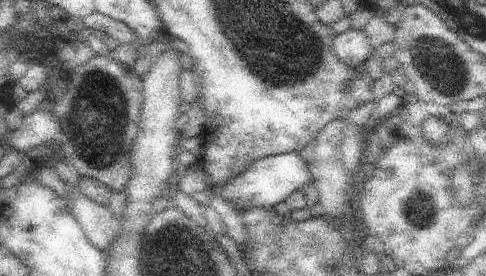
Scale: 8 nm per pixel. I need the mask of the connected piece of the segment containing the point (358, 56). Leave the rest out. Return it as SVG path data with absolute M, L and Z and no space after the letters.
M350 28L338 34L333 41L339 61L350 68L361 69L367 59L375 52L363 29Z

